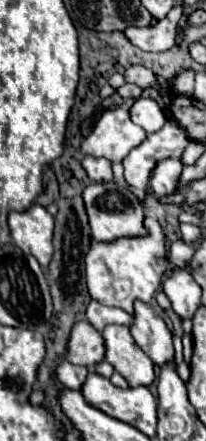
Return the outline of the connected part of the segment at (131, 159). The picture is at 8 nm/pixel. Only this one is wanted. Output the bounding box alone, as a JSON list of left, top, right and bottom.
[125,121,189,189]

